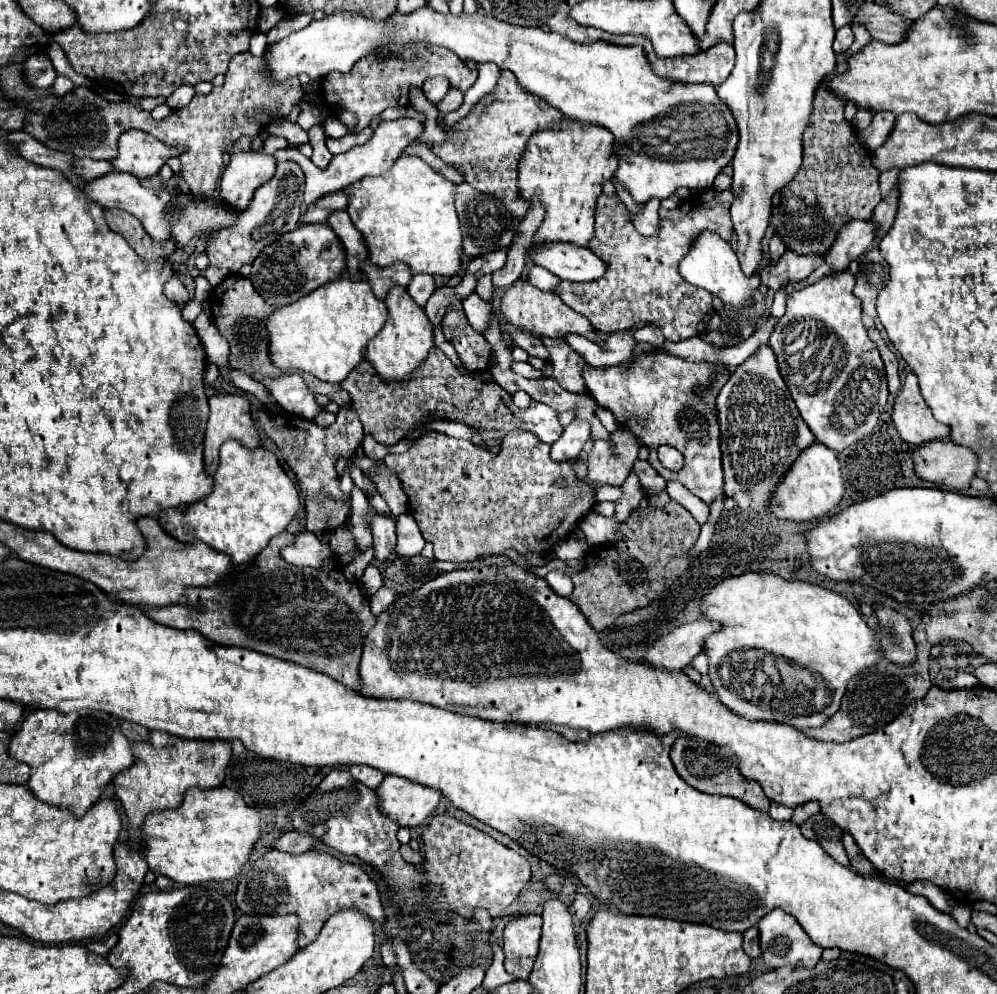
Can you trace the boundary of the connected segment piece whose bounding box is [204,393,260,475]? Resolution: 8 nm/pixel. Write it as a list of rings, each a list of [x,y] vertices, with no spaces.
[[[214,395],[210,397],[210,419],[204,439],[204,463],[210,475],[218,467],[218,451],[224,441],[238,439],[242,445],[260,447],[260,435],[252,421],[250,401],[244,395]]]

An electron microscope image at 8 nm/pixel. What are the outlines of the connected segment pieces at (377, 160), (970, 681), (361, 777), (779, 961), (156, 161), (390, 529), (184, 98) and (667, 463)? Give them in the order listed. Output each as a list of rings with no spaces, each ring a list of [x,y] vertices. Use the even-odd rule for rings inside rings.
[[[400,117],[400,119],[394,119],[394,121],[382,121],[378,125],[378,129],[374,131],[372,139],[362,145],[362,147],[352,147],[348,149],[346,153],[342,155],[336,155],[332,157],[330,165],[326,169],[318,169],[316,165],[310,163],[308,157],[304,157],[298,149],[292,149],[292,147],[284,147],[284,149],[278,149],[274,153],[274,157],[280,161],[280,159],[292,159],[294,163],[298,163],[306,175],[306,189],[304,189],[304,201],[306,205],[314,203],[316,199],[328,195],[328,193],[334,193],[334,191],[340,191],[344,189],[346,185],[352,185],[356,181],[360,181],[362,177],[374,177],[374,175],[382,175],[384,171],[388,171],[388,167],[392,167],[392,163],[400,157],[402,149],[412,143],[414,139],[418,139],[424,131],[424,123],[418,121],[418,119],[412,119],[412,117]]]
[[[960,671],[952,681],[954,689],[970,688],[978,684],[978,679],[973,673]]]
[[[352,765],[350,773],[352,773],[352,777],[356,781],[364,783],[370,789],[376,789],[382,783],[382,779],[384,779],[384,775],[380,771],[376,771],[374,767],[364,767],[364,765]]]
[[[774,909],[768,915],[764,915],[758,921],[758,931],[760,931],[762,959],[766,961],[766,965],[770,969],[778,969],[778,967],[784,967],[784,965],[802,965],[802,967],[810,969],[820,961],[820,955],[824,951],[822,947],[814,945],[812,939],[800,927],[800,923],[792,915],[784,913],[782,909]]]
[[[130,129],[118,139],[118,155],[112,159],[112,167],[116,171],[132,173],[138,179],[154,177],[160,171],[162,161],[180,157],[180,151],[184,149],[164,145],[160,139],[140,129]]]
[[[376,515],[372,523],[374,537],[374,559],[384,565],[396,549],[396,523],[392,515]]]
[[[181,85],[173,94],[167,98],[166,104],[173,109],[182,108],[190,103],[194,95],[194,86]]]
[[[662,445],[658,448],[658,458],[662,465],[672,471],[679,471],[684,465],[682,454],[668,445]]]

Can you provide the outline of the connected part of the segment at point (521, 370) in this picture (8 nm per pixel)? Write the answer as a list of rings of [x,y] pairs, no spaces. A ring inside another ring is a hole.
[[[512,361],[512,371],[522,375],[522,377],[542,377],[542,371],[534,369],[530,363],[518,363],[518,361]]]

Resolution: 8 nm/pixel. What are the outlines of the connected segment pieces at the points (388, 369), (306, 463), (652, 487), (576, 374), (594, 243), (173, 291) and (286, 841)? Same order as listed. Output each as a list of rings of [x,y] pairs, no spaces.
[[[392,287],[388,291],[388,297],[384,299],[388,309],[388,319],[380,333],[372,337],[366,349],[366,359],[372,363],[372,367],[378,371],[384,379],[406,379],[420,363],[424,363],[426,355],[434,347],[434,335],[432,325],[420,305],[412,301],[406,287]]]
[[[352,405],[342,407],[336,423],[328,431],[322,431],[322,427],[316,425],[314,421],[288,413],[278,413],[274,417],[272,413],[260,413],[260,423],[266,435],[276,441],[278,449],[286,457],[286,463],[298,477],[300,493],[304,497],[304,507],[306,507],[306,529],[312,533],[314,531],[332,533],[338,527],[344,527],[352,513],[352,505],[350,505],[350,495],[344,495],[338,489],[340,479],[336,473],[336,461],[340,457],[350,457],[364,437],[362,423],[354,413],[354,407]]]
[[[636,461],[634,463],[634,473],[638,475],[642,487],[646,487],[648,491],[662,491],[666,487],[666,481],[656,473],[656,469],[652,469],[652,465],[648,461]]]
[[[542,337],[544,347],[548,347],[548,363],[554,369],[554,379],[572,393],[586,393],[586,383],[582,371],[586,362],[563,340]]]
[[[730,189],[696,191],[674,211],[660,207],[658,233],[644,237],[634,229],[632,215],[626,205],[616,195],[608,197],[602,193],[596,203],[594,237],[588,247],[606,263],[606,273],[600,281],[562,281],[552,289],[552,293],[558,295],[576,313],[588,317],[600,333],[618,333],[634,329],[636,325],[652,323],[662,329],[668,341],[684,341],[696,337],[706,329],[710,317],[714,315],[712,297],[708,291],[684,281],[678,271],[678,263],[688,253],[688,245],[702,229],[716,231],[726,241],[732,239],[732,223],[728,213],[730,205]]]
[[[172,275],[172,279],[166,281],[166,285],[164,285],[164,295],[166,295],[170,301],[176,301],[176,303],[186,303],[186,301],[190,299],[184,283],[182,283],[176,275]]]
[[[288,831],[288,833],[284,833],[282,837],[276,839],[274,849],[278,849],[278,851],[286,851],[286,853],[304,853],[304,851],[314,849],[314,847],[320,847],[320,845],[322,845],[320,841],[308,839],[308,835],[300,835],[300,833]]]

